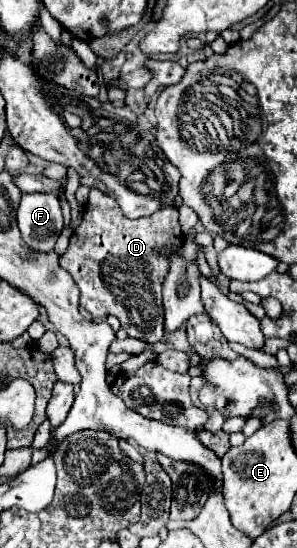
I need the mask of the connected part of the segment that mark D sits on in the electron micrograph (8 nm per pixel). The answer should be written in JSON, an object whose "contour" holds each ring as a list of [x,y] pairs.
{"contour":[[[91,189],[83,221],[73,233],[67,253],[59,257],[59,265],[69,271],[77,283],[83,309],[95,317],[115,315],[129,337],[157,343],[165,333],[161,289],[169,273],[169,259],[161,255],[161,249],[179,249],[181,245],[183,233],[175,207],[163,207],[151,217],[127,219],[113,197],[107,197],[99,189]]]}

